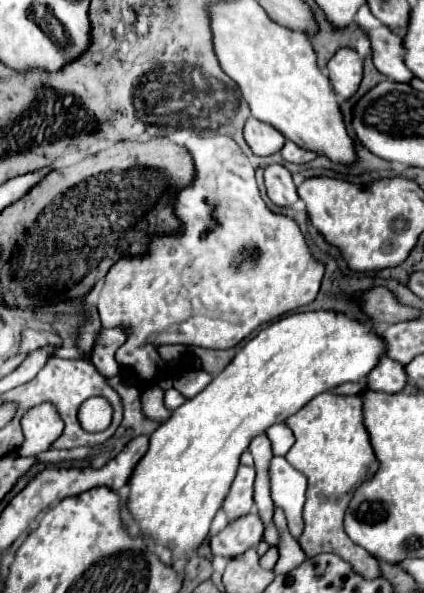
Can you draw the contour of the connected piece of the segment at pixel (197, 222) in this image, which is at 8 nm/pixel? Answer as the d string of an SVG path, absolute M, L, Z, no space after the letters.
M221 134L195 136L185 146L193 156L197 178L175 198L175 214L183 222L181 236L155 238L147 256L121 258L105 276L97 300L102 327L125 324L129 328L129 348L117 350L117 362L141 380L161 376L163 360L157 352L161 344L187 342L213 350L233 348L259 326L311 304L325 274L323 264L311 254L299 224L267 208L255 182L255 170L233 138Z

